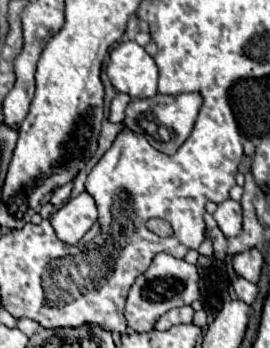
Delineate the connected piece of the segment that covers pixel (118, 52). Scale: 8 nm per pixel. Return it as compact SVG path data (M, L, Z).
M123 41L109 55L107 75L113 87L129 97L155 97L159 69L153 57L135 41Z

